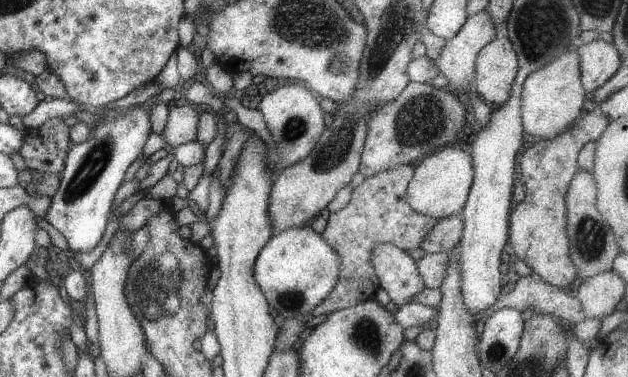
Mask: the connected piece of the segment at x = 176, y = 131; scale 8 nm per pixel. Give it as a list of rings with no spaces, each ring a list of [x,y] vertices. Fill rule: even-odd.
[[[188,105],[172,106],[167,112],[163,130],[159,134],[164,141],[165,150],[171,152],[182,143],[195,140],[196,124],[200,114]]]

